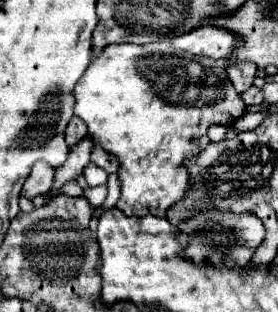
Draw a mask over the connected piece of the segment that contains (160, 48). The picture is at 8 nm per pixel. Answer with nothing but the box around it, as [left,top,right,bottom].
[75,37,245,217]

